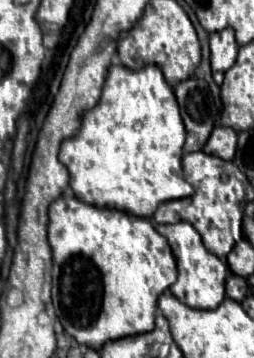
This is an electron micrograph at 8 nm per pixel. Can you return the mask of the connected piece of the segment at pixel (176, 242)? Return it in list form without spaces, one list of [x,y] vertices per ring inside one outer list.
[[[177,222],[177,224],[155,224],[155,230],[167,238],[171,244],[171,250],[177,258],[177,270],[179,278],[171,286],[171,292],[181,298],[181,302],[193,306],[193,308],[213,308],[219,306],[225,298],[225,280],[227,280],[227,264],[221,262],[213,252],[209,252],[199,236],[199,232],[189,226],[189,222]]]

